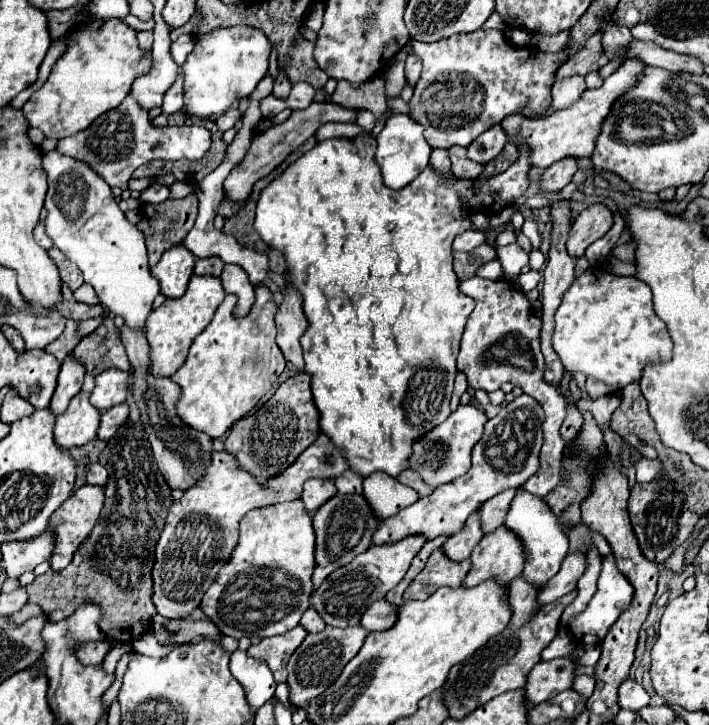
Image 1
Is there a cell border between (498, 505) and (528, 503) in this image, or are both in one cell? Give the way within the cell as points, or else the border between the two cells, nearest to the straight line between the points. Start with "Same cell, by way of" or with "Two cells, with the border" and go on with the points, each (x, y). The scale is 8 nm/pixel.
Two cells, with the border (503, 525), (503, 522), (507, 517), (507, 512), (509, 511), (511, 500), (513, 500), (513, 498), (515, 497), (517, 489)

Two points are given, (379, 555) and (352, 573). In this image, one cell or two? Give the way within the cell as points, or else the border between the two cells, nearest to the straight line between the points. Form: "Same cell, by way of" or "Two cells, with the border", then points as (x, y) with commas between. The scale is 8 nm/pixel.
Same cell, by way of (363, 560)

